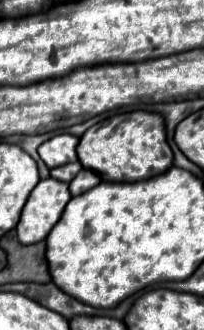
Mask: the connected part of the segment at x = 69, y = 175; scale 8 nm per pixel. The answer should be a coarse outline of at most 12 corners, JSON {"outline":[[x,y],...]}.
{"outline":[[81,163],[51,169],[51,177],[69,183],[81,171]]}

